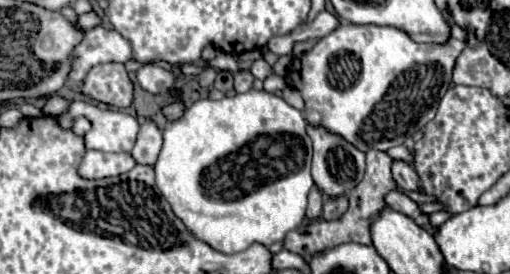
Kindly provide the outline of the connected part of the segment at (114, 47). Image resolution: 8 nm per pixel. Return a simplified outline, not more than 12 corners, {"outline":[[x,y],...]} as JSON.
{"outline":[[97,26],[75,48],[69,80],[79,84],[91,66],[133,60],[115,30]]}

